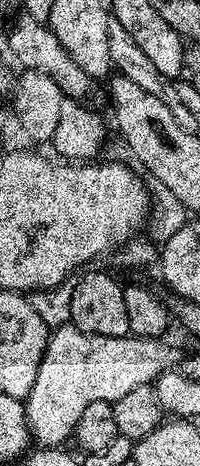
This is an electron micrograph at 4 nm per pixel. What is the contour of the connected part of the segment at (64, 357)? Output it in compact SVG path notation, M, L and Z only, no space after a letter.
M65 326L53 329L52 335L46 342L46 353L40 362L40 370L36 376L36 382L24 403L26 406L26 421L30 424L30 430L35 441L39 440L42 446L62 446L65 440L71 439L76 422L80 422L80 414L84 414L85 408L91 402L116 401L124 398L136 390L141 384L154 384L163 372L167 371L178 360L178 356L162 344L161 339L149 336L121 336L120 338L108 338L107 336L90 336L87 332L73 326Z

